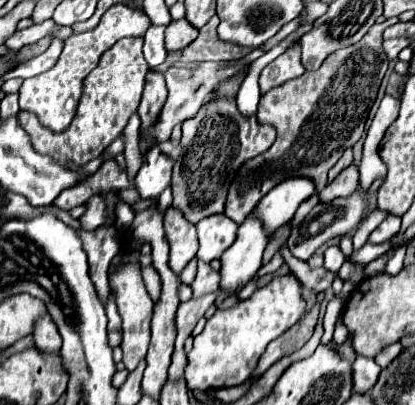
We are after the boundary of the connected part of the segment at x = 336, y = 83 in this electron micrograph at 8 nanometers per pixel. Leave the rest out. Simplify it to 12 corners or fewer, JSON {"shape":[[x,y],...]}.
{"shape":[[382,33],[270,89],[274,145],[246,161],[224,213],[238,225],[280,181],[330,167],[364,133],[388,67]]}

